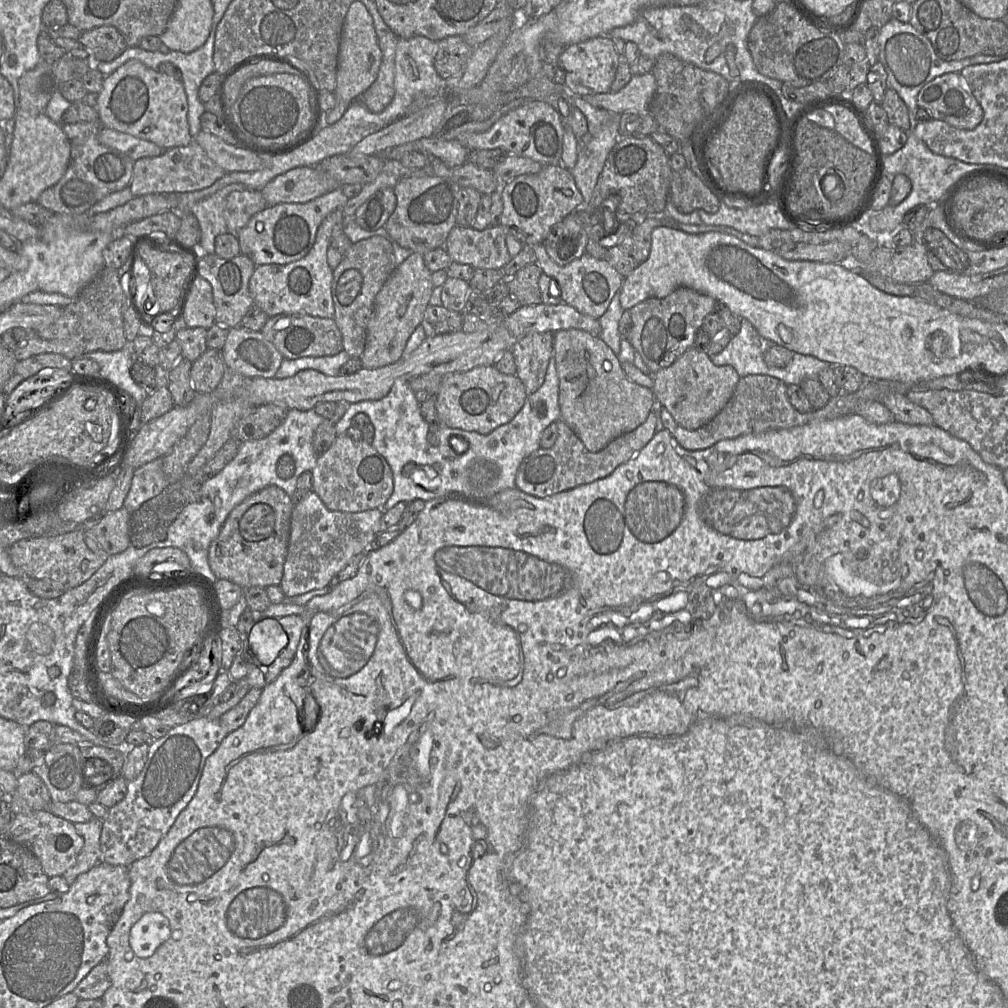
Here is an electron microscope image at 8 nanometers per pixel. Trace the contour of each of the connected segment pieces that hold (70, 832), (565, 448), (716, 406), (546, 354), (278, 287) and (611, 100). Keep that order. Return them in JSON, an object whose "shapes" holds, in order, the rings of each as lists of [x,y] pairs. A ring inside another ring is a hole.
{"shapes":[[[[49,810],[14,815],[3,836],[29,849],[37,857],[49,878],[62,876],[74,866],[84,844],[73,823],[54,815]]],[[[652,410],[644,423],[635,430],[612,440],[598,452],[590,452],[561,418],[557,420],[558,436],[550,448],[540,447],[524,458],[516,474],[516,487],[536,497],[548,497],[610,475],[619,465],[635,456],[655,435],[656,416]]],[[[691,347],[673,364],[654,374],[653,392],[657,404],[666,408],[679,425],[688,430],[695,430],[707,424],[726,406],[739,380],[740,376],[731,365],[717,366],[711,362],[707,353]]],[[[534,332],[517,339],[511,351],[516,362],[516,376],[528,395],[544,382],[549,359],[553,355],[553,332]]],[[[338,208],[323,219],[312,248],[303,258],[286,264],[256,266],[249,281],[249,291],[254,305],[260,307],[269,317],[280,314],[308,314],[313,317],[333,319],[333,270],[327,261],[327,249],[332,235],[344,232],[344,225],[345,216],[342,208]]],[[[651,72],[633,75],[630,81],[618,92],[606,92],[582,96],[588,103],[611,113],[625,111],[648,111],[656,92],[656,80]]]]}

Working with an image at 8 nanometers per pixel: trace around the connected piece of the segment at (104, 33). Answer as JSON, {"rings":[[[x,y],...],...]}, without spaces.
{"rings":[[[110,25],[84,31],[78,41],[85,47],[93,63],[110,62],[128,47],[121,32]]]}

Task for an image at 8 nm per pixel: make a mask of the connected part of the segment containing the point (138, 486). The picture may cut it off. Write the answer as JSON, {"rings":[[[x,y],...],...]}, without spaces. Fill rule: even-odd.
{"rings":[[[162,458],[148,462],[134,470],[123,507],[132,513],[143,503],[160,494],[168,485],[168,479],[162,468]]]}

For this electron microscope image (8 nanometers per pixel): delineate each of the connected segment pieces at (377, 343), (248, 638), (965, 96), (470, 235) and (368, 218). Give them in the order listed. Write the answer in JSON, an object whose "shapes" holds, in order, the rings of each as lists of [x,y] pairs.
{"shapes":[[[[412,253],[384,283],[374,302],[368,321],[365,348],[360,356],[362,368],[381,368],[398,361],[413,331],[421,324],[432,294],[432,272],[426,267],[423,255]]],[[[264,618],[257,621],[249,633],[242,636],[242,649],[245,650],[247,674],[253,663],[253,652],[264,665],[270,665],[284,650],[288,636],[276,618]]],[[[948,72],[926,83],[917,95],[917,105],[928,111],[933,119],[942,120],[956,128],[972,130],[982,121],[983,110],[959,72]]],[[[456,224],[448,234],[444,248],[451,261],[467,264],[473,269],[502,269],[512,258],[506,246],[506,235],[507,232],[501,224],[488,226],[483,230]]],[[[384,187],[368,198],[355,212],[356,223],[367,231],[385,225],[396,208],[396,196],[392,187]]]]}

